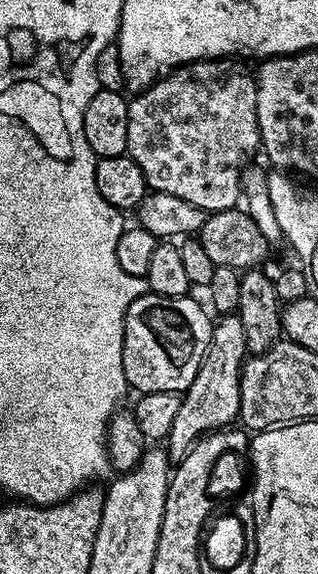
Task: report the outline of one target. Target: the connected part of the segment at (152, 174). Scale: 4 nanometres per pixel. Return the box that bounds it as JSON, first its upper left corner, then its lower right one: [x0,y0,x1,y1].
[127,59,261,214]

